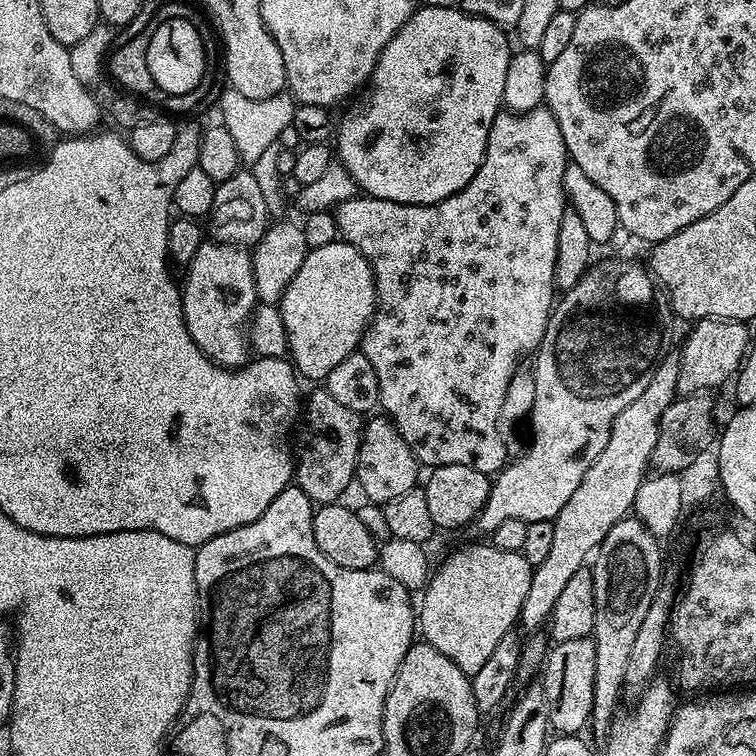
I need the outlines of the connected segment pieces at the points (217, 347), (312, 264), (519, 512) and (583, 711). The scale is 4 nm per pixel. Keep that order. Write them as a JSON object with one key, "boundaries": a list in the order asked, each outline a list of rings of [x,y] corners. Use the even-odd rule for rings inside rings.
{"boundaries":[[[[205,242],[198,254],[186,266],[188,277],[182,280],[184,297],[184,321],[190,338],[205,352],[215,364],[224,368],[238,368],[250,359],[250,321],[253,319],[258,303],[256,297],[255,274],[249,249],[234,244]]],[[[343,238],[330,242],[330,246],[318,246],[309,251],[302,266],[298,267],[298,272],[286,286],[278,307],[288,335],[288,356],[297,373],[305,381],[327,381],[330,370],[334,370],[342,358],[361,347],[364,331],[376,310],[376,283],[372,277],[372,267],[363,254]]],[[[632,260],[593,263],[580,281],[555,301],[542,342],[534,353],[534,406],[526,447],[513,459],[517,459],[513,464],[512,461],[505,463],[495,473],[486,506],[476,516],[474,528],[491,534],[506,522],[506,518],[518,518],[528,524],[556,518],[562,506],[570,502],[570,494],[578,490],[578,482],[582,482],[582,474],[590,470],[590,462],[602,454],[614,418],[618,418],[618,414],[646,390],[652,369],[665,355],[664,343],[668,340],[671,320],[674,320],[674,313],[667,295],[658,287],[651,271]]],[[[591,636],[555,642],[544,657],[542,687],[546,694],[548,722],[556,734],[580,734],[589,727],[594,702],[594,642]]]]}

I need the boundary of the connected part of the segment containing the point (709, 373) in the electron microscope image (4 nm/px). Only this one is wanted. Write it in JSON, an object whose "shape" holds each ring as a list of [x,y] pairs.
{"shape":[[[697,320],[691,325],[692,333],[684,340],[684,349],[678,352],[680,369],[678,370],[677,393],[691,394],[708,392],[720,388],[739,373],[745,356],[748,355],[747,323],[738,320]]]}

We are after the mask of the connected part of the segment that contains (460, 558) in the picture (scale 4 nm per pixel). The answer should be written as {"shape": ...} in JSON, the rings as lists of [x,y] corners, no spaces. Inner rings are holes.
{"shape":[[[491,542],[472,544],[469,548],[460,548],[453,556],[448,556],[440,564],[440,569],[429,575],[427,584],[422,589],[424,597],[418,600],[418,632],[423,643],[434,646],[458,670],[471,678],[475,672],[482,670],[483,664],[494,654],[502,634],[517,627],[522,602],[526,602],[526,590],[530,590],[534,565],[526,562],[523,552],[498,550]]]}

